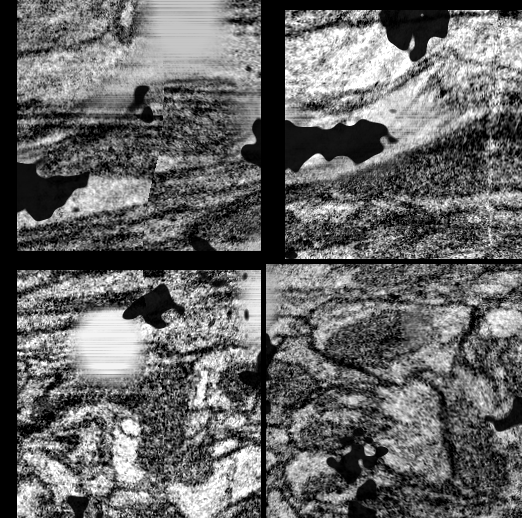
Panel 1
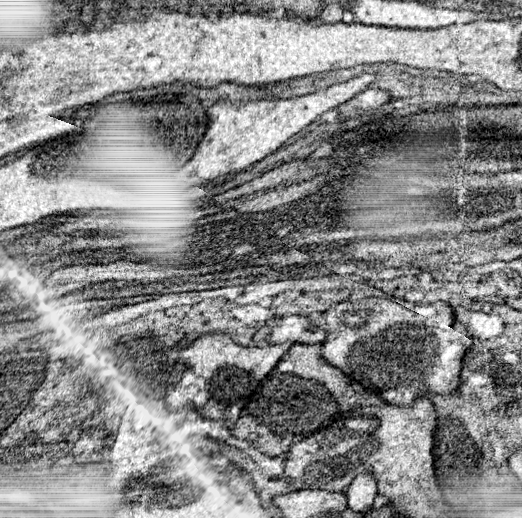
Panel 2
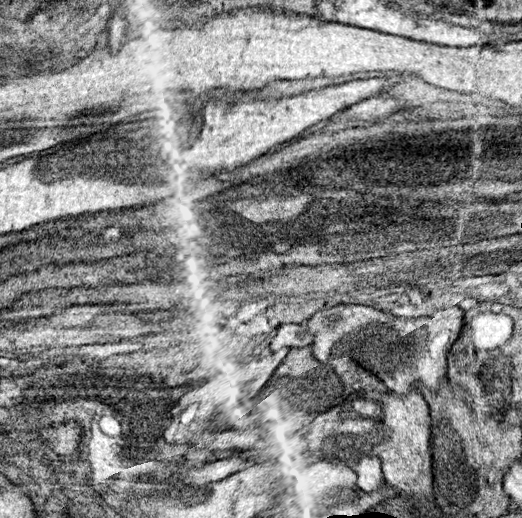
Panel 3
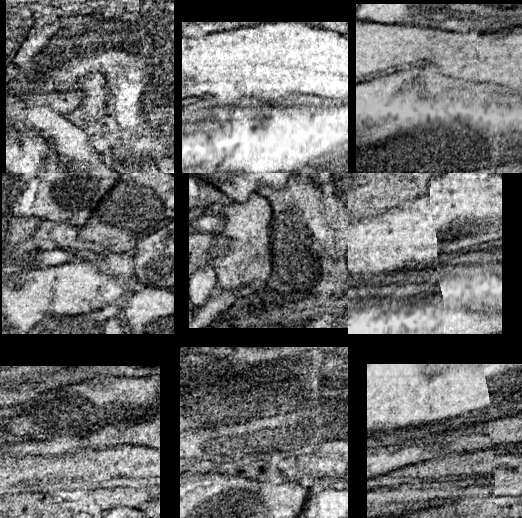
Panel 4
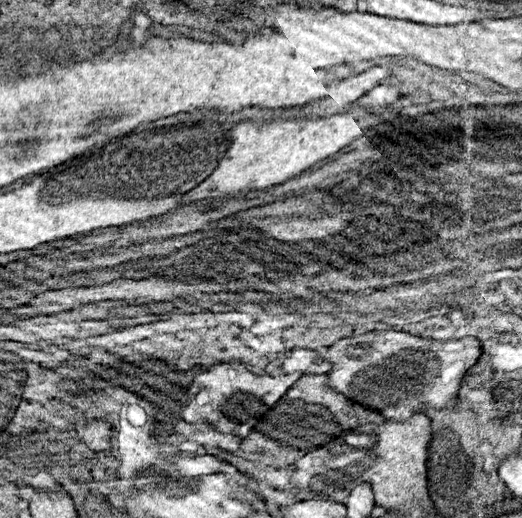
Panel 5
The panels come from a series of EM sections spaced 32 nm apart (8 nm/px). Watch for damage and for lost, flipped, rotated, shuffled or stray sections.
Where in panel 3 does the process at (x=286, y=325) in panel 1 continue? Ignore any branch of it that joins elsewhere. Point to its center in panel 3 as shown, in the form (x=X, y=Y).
(x=294, y=335)

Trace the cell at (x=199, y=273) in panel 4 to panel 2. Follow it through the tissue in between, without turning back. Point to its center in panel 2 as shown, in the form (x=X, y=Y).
(x=363, y=494)

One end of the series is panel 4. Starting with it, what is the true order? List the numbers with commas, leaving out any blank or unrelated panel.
4, 1, 3, 5, 2

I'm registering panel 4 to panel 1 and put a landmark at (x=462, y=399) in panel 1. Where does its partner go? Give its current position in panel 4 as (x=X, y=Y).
(x=289, y=210)

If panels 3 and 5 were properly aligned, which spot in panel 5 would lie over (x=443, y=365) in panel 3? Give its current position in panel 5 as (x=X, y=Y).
(x=454, y=385)

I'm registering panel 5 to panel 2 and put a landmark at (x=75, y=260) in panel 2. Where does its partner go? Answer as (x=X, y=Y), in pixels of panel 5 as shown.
(x=64, y=284)

